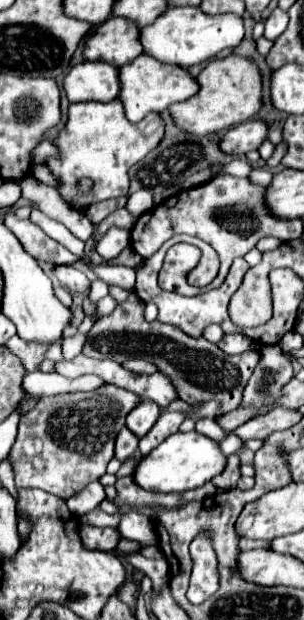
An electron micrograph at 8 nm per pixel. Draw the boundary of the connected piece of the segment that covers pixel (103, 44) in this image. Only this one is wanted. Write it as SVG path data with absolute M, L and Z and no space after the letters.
M125 17L107 19L95 29L83 51L85 59L107 61L115 67L123 67L141 53L141 29Z

